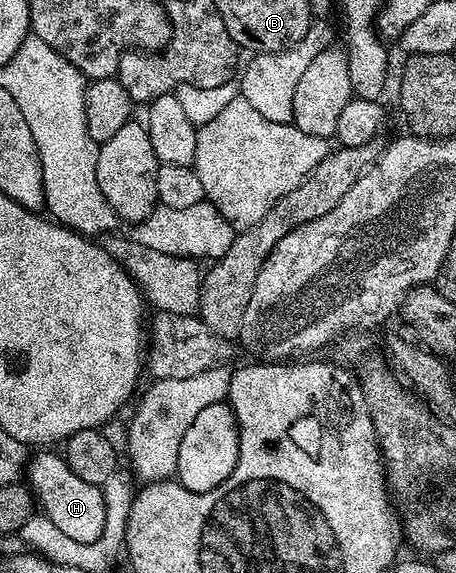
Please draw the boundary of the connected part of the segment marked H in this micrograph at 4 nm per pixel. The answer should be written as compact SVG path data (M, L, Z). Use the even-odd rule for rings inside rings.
M39 450L30 457L25 468L25 480L32 496L35 497L42 515L57 526L57 530L76 542L97 542L105 530L107 521L107 503L100 485L85 482L85 478L77 478L68 466L66 459L55 450Z

